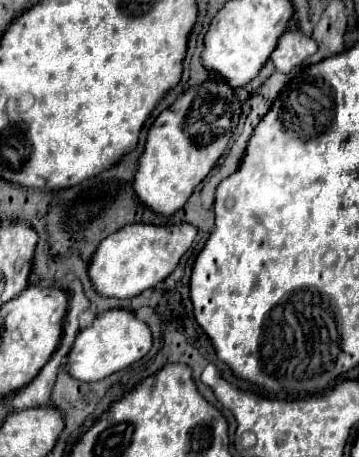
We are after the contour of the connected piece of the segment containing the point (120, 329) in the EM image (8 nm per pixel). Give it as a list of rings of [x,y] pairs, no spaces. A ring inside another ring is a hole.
[[[123,308],[107,310],[99,314],[91,326],[83,328],[75,338],[75,344],[69,352],[67,370],[73,378],[81,382],[95,382],[141,360],[151,350],[151,346],[153,346],[153,336],[149,326],[141,322],[131,310]]]

